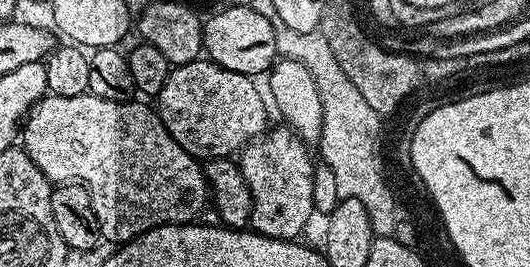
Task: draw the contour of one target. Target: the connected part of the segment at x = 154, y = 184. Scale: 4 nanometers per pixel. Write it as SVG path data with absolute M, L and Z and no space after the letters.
M46 93L23 122L23 146L37 167L48 176L50 183L76 182L84 186L91 196L93 218L99 224L102 239L114 244L132 242L156 226L192 223L210 197L202 163L170 136L156 109L148 110L137 101L141 100L116 102L90 93L70 98Z

